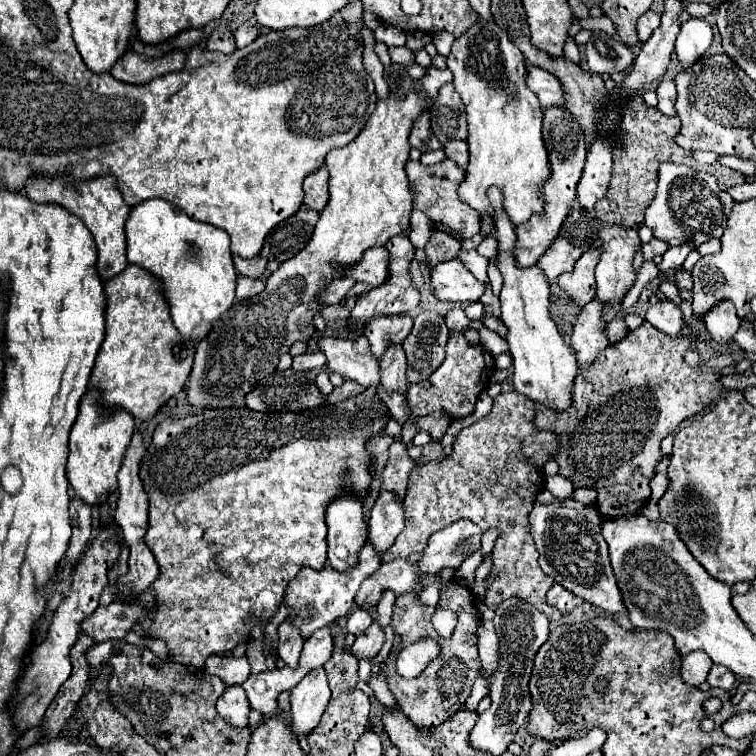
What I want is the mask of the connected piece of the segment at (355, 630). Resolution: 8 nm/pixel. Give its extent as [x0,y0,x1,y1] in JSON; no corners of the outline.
[346,610,372,636]

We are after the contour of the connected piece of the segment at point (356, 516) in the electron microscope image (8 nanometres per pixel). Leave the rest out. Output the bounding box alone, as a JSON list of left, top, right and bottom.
[326,492,368,572]

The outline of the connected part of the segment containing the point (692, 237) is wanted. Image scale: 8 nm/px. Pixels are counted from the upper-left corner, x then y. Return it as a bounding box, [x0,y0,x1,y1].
[644,162,734,248]

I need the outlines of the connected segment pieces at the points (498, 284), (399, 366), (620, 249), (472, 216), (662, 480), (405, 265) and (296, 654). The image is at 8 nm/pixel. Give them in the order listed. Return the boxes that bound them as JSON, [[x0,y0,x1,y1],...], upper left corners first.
[[487,263,503,296],[380,344,410,394],[596,222,640,306],[406,160,480,238],[650,472,668,502],[350,236,418,324],[278,622,302,668]]

